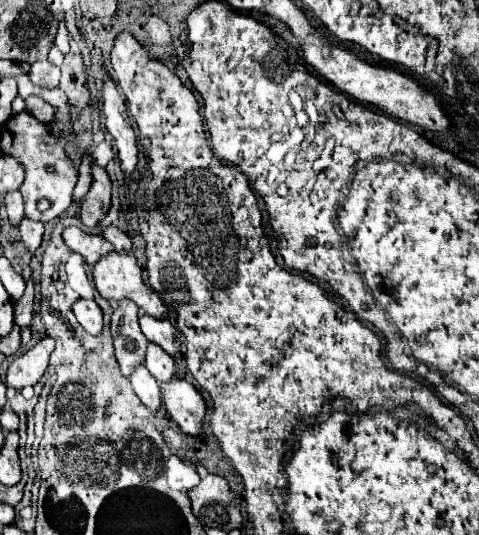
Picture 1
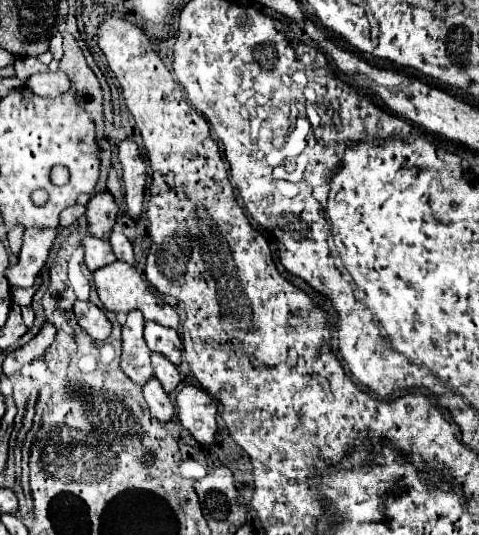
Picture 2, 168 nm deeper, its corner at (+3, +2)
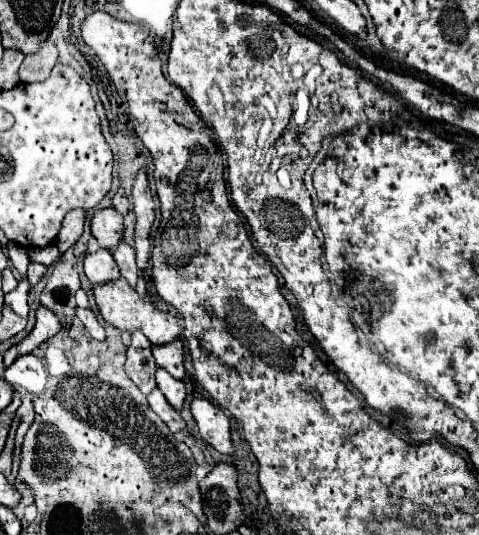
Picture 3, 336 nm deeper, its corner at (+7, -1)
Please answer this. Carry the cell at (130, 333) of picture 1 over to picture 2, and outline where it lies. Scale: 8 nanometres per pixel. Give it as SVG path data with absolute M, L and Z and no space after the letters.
M131 310L127 314L125 324L121 326L123 334L121 370L139 386L153 376L153 368L149 362L149 348L143 340L143 322L145 322L143 314L139 310Z

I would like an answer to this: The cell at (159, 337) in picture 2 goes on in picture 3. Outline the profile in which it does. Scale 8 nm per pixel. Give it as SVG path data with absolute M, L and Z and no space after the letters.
M175 339L167 347L153 347L153 357L161 369L171 373L175 379L185 379L185 365L183 365L183 343Z

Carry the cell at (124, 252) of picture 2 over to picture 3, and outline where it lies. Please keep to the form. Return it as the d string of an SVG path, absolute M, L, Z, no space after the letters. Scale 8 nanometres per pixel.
M121 241L115 249L111 249L117 265L119 265L119 271L121 275L129 281L131 287L137 285L137 279L139 279L139 269L137 269L137 263L135 263L135 249L131 245L127 245L125 241Z

